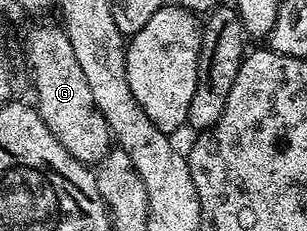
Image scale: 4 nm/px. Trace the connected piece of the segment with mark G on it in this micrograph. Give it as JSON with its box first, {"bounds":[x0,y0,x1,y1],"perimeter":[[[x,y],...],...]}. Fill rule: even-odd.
{"bounds":[25,24,111,164],"perimeter":[[[35,24],[25,35],[25,55],[29,58],[29,71],[33,74],[33,87],[37,90],[35,106],[47,129],[55,133],[59,145],[63,145],[63,149],[67,149],[67,153],[80,163],[100,164],[111,150],[109,126],[95,105],[95,97],[91,97],[91,85],[87,85],[87,76],[75,58],[75,49],[71,49],[64,26]]]}

